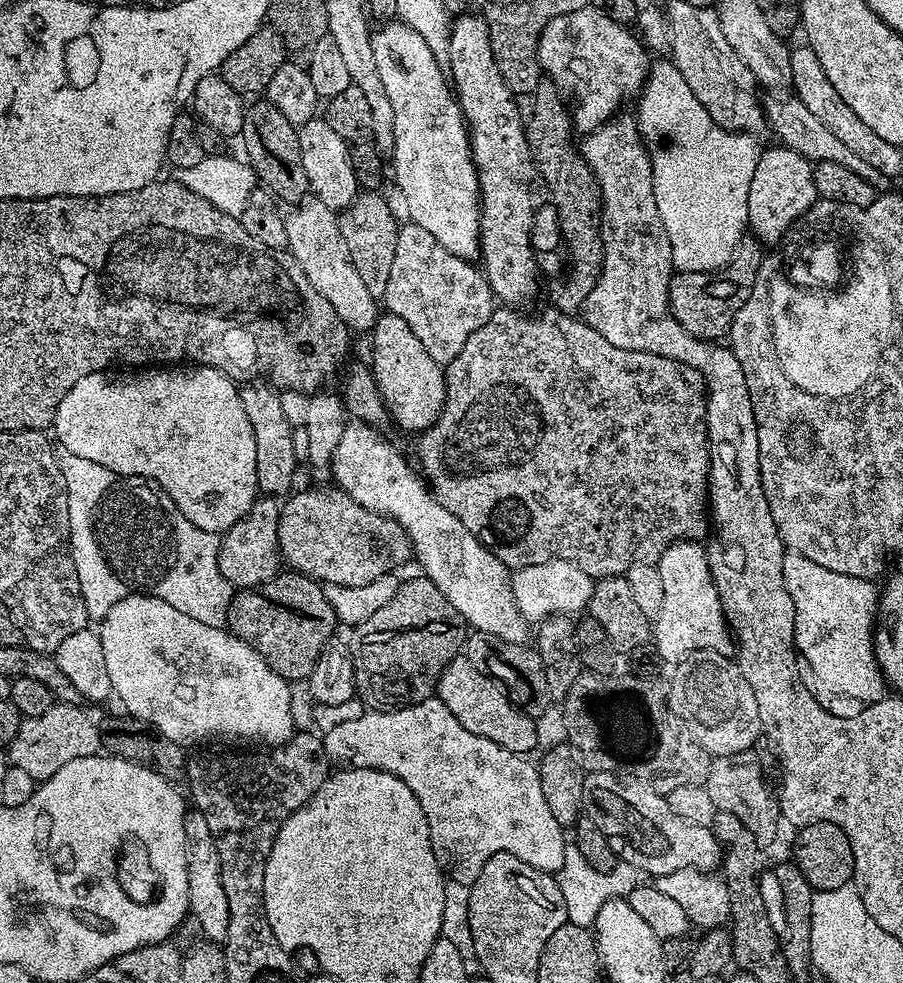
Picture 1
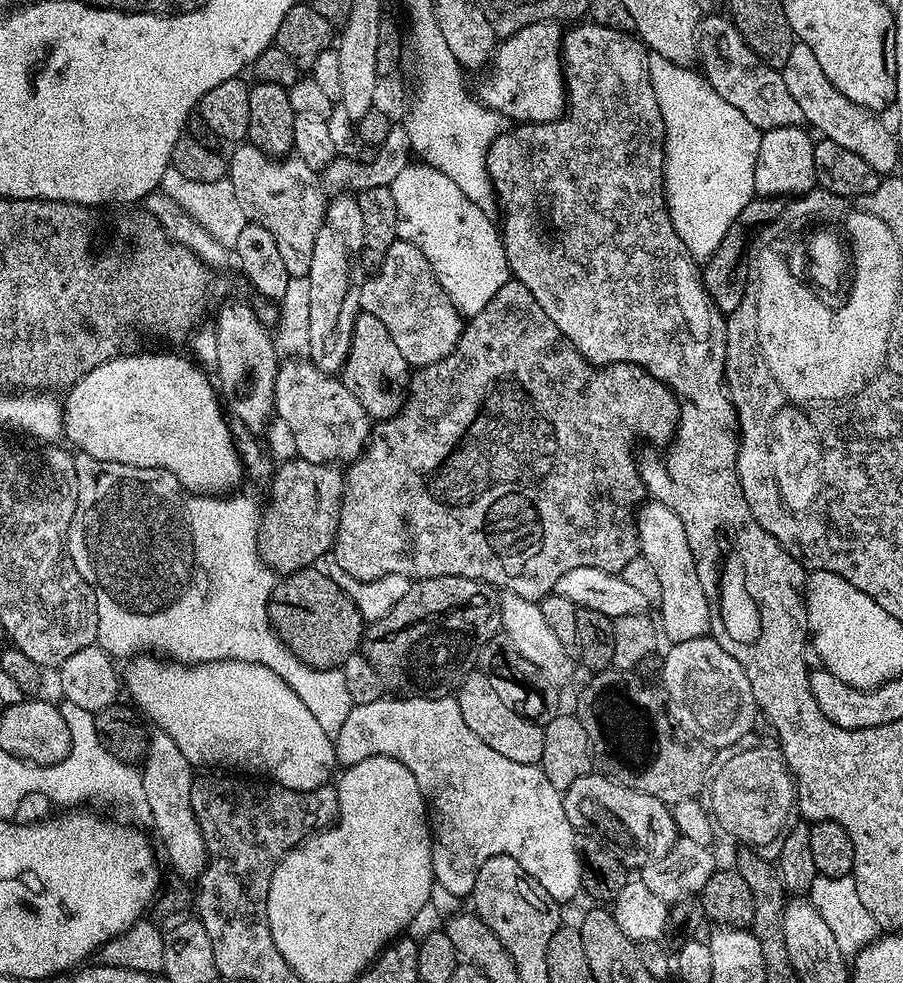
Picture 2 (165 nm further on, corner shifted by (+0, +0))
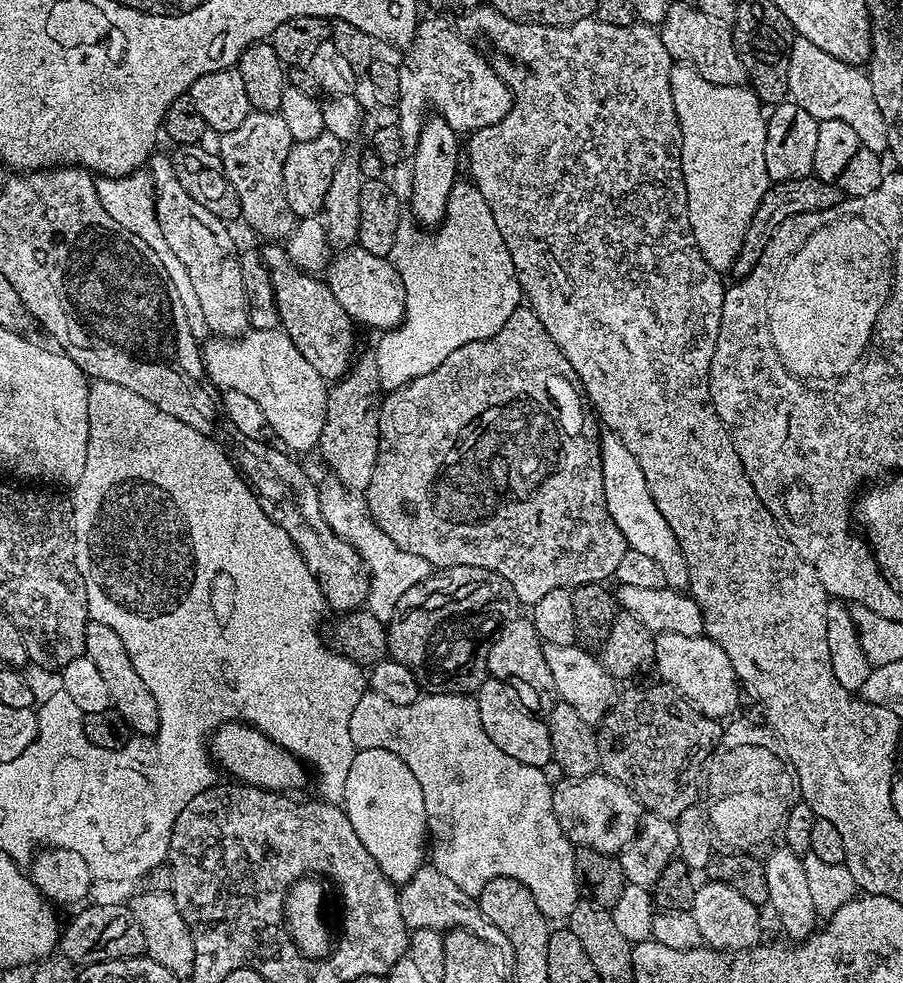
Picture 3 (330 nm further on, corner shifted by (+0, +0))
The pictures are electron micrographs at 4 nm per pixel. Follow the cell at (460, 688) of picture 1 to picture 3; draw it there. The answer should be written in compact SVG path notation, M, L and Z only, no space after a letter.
M485 678L479 690L474 693L474 699L478 706L478 718L482 718L482 730L486 730L490 742L494 742L494 746L498 746L502 754L510 754L510 758L518 758L518 762L526 762L526 766L535 768L547 769L552 764L547 723L541 717L526 711L510 686Z

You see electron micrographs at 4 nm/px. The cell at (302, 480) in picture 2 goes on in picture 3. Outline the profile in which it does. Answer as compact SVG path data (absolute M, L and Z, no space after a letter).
M368 350L353 359L348 375L341 376L328 389L326 422L322 426L322 438L318 453L328 463L333 477L343 482L351 492L367 493L370 478L374 478L374 466L378 462L380 441L380 402L382 389L378 378L378 362L375 351Z

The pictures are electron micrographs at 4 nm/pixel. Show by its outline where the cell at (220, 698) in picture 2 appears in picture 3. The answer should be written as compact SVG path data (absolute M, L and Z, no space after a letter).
M229 722L220 725L210 737L210 756L213 761L221 769L224 768L229 772L229 777L235 778L242 784L253 784L256 788L264 788L268 792L283 792L285 794L291 793L291 788L300 788L304 783L309 783L310 776L306 771L305 765L292 753L285 748L280 747L279 744L273 742L268 736L263 736L257 728L252 727L251 724L241 724L239 722Z

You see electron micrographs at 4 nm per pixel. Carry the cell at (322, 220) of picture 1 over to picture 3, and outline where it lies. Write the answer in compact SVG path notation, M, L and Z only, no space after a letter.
M251 111L243 120L238 130L230 130L219 137L220 148L218 155L222 166L226 170L226 178L238 190L238 202L240 203L240 216L254 231L268 242L280 242L291 235L295 230L298 218L290 210L284 193L284 159L294 141L290 138L290 129L286 126L286 118L282 118L279 112Z

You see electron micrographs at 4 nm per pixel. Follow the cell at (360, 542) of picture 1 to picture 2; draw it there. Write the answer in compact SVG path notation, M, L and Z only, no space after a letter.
M510 278L504 283L502 290L498 290L498 294L494 294L494 298L490 298L490 302L486 302L484 309L465 323L464 331L461 332L454 350L450 350L450 354L446 354L446 358L442 358L425 368L417 368L411 373L408 381L408 395L404 397L404 405L400 407L398 414L394 414L390 419L377 423L369 435L368 443L362 455L355 462L347 465L344 472L344 500L340 504L336 543L330 549L331 555L336 555L333 556L334 563L342 566L342 570L346 570L346 574L350 574L359 580L377 580L386 574L402 574L406 579L413 582L438 578L439 576L461 576L462 578L482 580L485 584L491 584L497 590L513 592L518 594L518 598L526 598L537 602L543 600L546 596L553 595L558 578L562 578L562 574L567 574L569 570L578 570L578 566L590 566L591 568L617 574L623 573L625 566L633 558L640 555L640 539L636 533L636 521L633 513L631 511L628 513L628 508L633 507L632 509L635 509L646 496L646 489L643 481L640 480L640 469L634 452L632 456L632 443L635 442L636 436L645 436L652 443L649 445L667 445L672 437L675 436L676 428L679 424L680 401L676 393L667 384L662 383L658 378L654 378L646 369L640 368L636 364L609 364L600 367L589 364L584 359L584 355L564 337L562 330L558 330L558 326L554 326L554 322L550 322L546 310L542 310L542 306L538 306L534 294L530 294L530 290L526 290L526 286L522 286L522 282Z

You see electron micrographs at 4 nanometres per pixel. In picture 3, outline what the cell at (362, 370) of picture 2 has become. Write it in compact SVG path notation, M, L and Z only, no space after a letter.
M268 242L263 245L264 264L274 286L274 298L280 315L280 327L298 346L302 358L322 374L325 381L335 382L341 376L348 375L349 367L354 359L352 347L356 344L356 332L352 329L353 317L342 310L338 298L329 290L323 279L315 280L315 275L301 271L288 260L285 249L279 243Z

